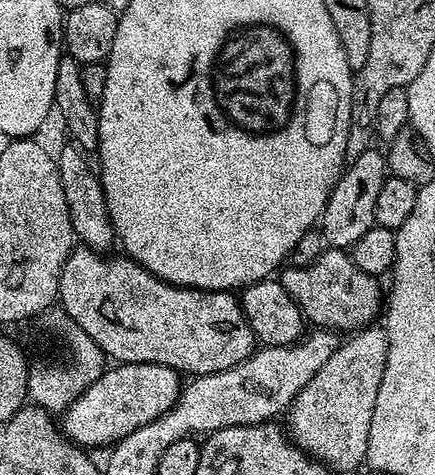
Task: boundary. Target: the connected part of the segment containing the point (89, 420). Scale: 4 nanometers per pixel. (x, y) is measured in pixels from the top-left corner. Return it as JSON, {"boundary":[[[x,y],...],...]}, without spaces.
{"boundary":[[[119,363],[104,368],[103,374],[62,414],[63,436],[87,451],[114,446],[125,435],[137,431],[137,427],[145,427],[145,423],[165,415],[177,403],[180,392],[181,374],[164,365]]]}

